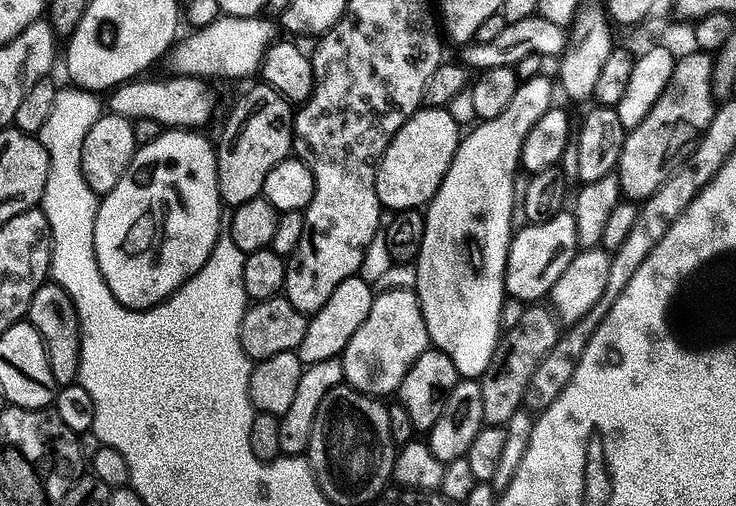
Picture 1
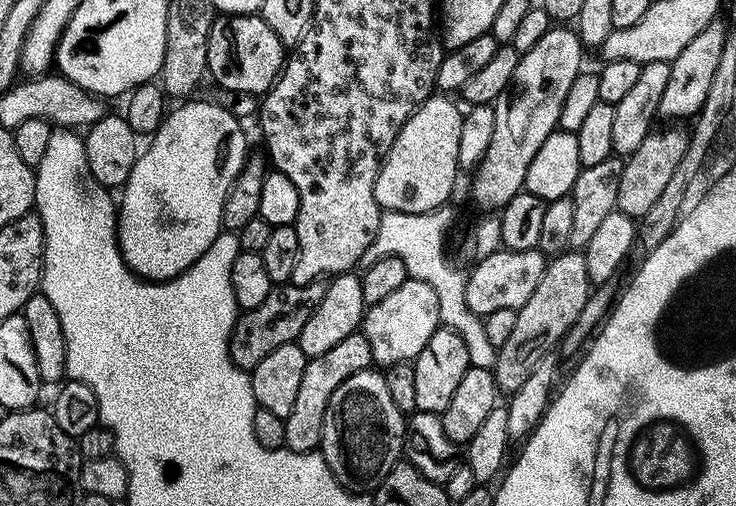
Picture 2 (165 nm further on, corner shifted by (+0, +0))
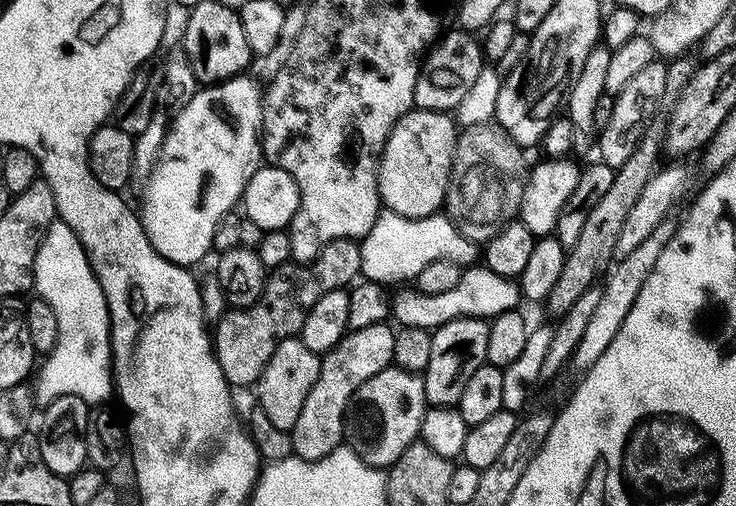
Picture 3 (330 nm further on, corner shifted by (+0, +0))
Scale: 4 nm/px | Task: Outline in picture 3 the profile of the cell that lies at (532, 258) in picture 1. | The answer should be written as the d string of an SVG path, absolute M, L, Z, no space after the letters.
M486 266L469 267L461 275L458 286L454 290L446 290L446 294L425 296L419 290L400 292L390 304L390 312L396 316L400 328L426 328L435 330L455 320L497 320L502 314L517 311L522 304L522 293L519 283L507 280L494 274Z

